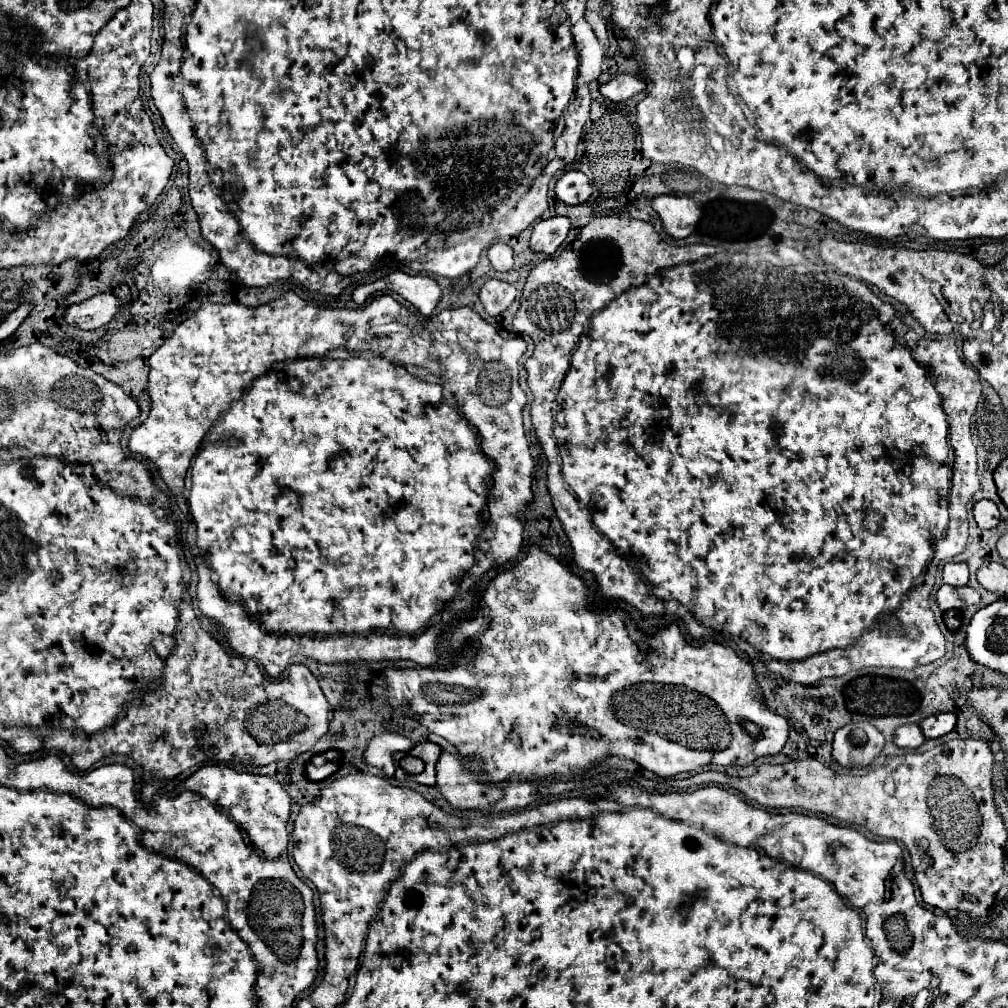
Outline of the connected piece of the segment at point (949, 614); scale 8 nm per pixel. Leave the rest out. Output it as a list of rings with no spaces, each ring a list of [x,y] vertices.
[[[956,609],[946,611],[946,613],[944,613],[944,623],[946,623],[946,627],[948,627],[950,631],[956,631],[956,629],[960,627],[960,623],[962,623],[962,613],[956,611]]]

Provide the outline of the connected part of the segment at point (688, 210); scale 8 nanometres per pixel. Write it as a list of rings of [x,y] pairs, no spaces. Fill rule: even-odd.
[[[658,195],[652,199],[652,209],[662,219],[666,233],[674,239],[688,237],[702,217],[700,205],[690,197]]]

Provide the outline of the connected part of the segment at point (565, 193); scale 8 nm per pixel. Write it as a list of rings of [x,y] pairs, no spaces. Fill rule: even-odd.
[[[566,171],[556,183],[556,197],[568,205],[580,205],[592,195],[590,179],[582,171]]]

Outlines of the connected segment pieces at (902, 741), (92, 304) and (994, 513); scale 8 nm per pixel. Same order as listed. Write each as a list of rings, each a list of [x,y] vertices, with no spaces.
[[[912,723],[912,725],[904,725],[904,727],[898,727],[896,733],[894,733],[894,743],[896,743],[898,747],[916,749],[916,747],[920,747],[924,741],[926,741],[926,737],[924,737],[922,729],[920,729],[916,723]]]
[[[100,293],[82,303],[74,303],[66,307],[64,321],[84,331],[98,329],[106,325],[118,313],[118,307],[120,303],[112,293]]]
[[[982,499],[974,505],[974,519],[980,529],[994,529],[998,525],[998,507],[996,503]]]

